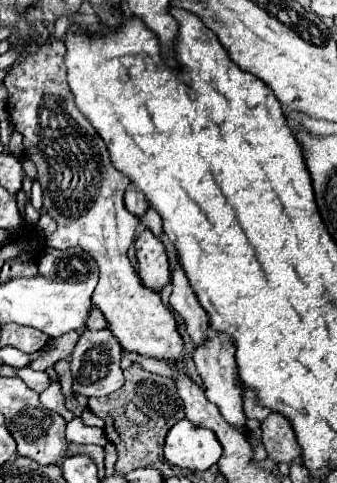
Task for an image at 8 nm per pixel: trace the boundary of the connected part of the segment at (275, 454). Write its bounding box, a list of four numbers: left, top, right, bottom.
[260,413,302,463]

